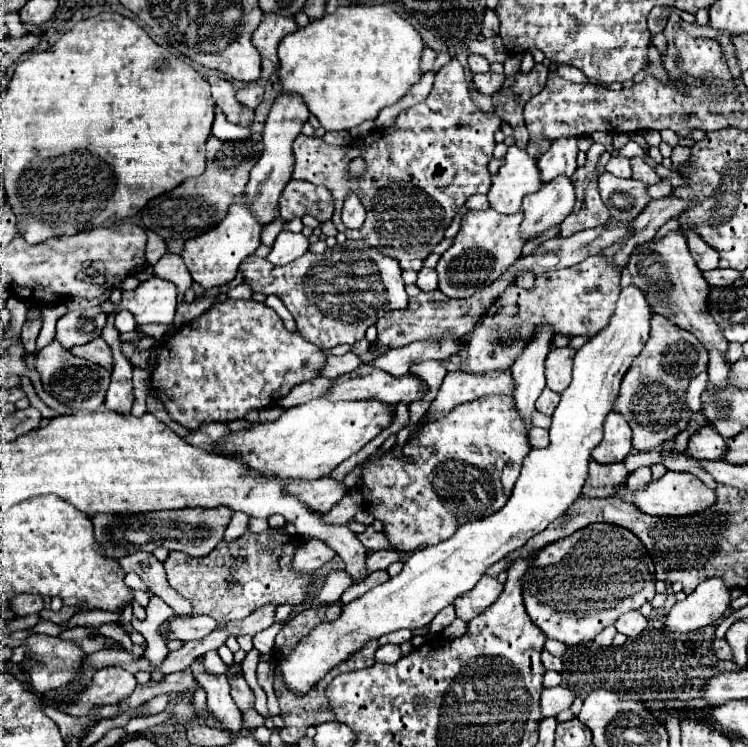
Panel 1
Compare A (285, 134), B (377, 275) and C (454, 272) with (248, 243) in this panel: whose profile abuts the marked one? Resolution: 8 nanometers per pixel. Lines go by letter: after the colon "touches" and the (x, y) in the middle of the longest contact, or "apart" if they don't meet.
A: touches (252, 210)
B: touches (242, 260)
C: apart

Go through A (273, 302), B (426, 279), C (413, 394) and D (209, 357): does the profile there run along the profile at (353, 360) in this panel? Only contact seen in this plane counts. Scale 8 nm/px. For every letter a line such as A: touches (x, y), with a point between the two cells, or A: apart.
A: apart
B: apart
C: touches (350, 372)
D: touches (324, 364)

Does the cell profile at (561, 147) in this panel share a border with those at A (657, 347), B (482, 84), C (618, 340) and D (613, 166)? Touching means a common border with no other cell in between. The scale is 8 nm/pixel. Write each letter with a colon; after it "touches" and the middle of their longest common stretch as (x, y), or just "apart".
A: apart
B: apart
C: apart
D: apart

